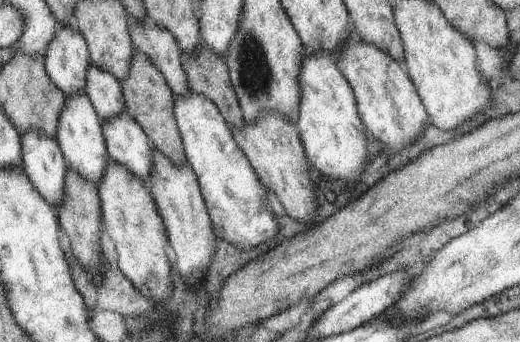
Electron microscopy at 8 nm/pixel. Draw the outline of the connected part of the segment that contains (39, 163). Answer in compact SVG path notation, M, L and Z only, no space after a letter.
M38 129L19 136L23 171L36 191L57 213L57 208L64 203L66 197L64 177L69 167L67 159L56 140Z

